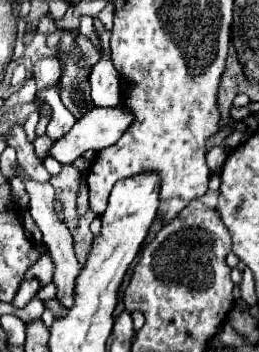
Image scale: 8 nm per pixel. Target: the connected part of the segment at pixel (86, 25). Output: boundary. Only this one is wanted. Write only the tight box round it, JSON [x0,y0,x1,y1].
[79,16,101,50]

